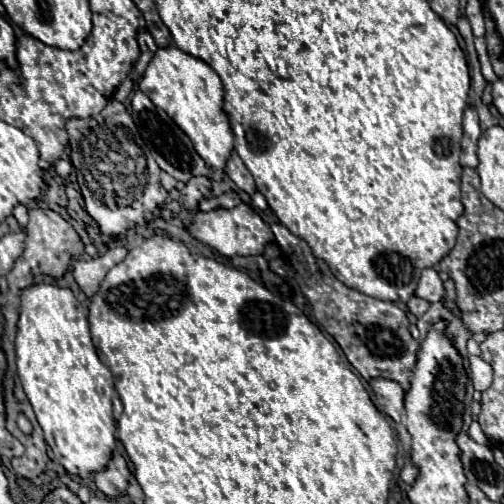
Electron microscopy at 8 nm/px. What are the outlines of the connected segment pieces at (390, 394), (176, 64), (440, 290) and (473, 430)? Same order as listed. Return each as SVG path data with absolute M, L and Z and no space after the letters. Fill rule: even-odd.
M380 377L370 379L370 387L372 387L382 411L386 415L390 415L396 423L400 423L402 411L404 411L404 389L396 381L380 379Z
M168 45L156 49L142 79L138 81L138 87L190 137L198 155L206 161L210 175L214 179L222 179L226 159L234 149L234 135L230 131L228 115L222 109L224 91L218 73L202 59L196 59L178 47Z
M424 269L422 271L422 277L420 277L418 287L416 287L416 295L430 301L430 303L436 303L446 295L442 279L436 273L436 269Z
M474 420L469 427L469 436L479 444L491 446L490 441L487 439L486 435L484 435L484 432L476 420Z

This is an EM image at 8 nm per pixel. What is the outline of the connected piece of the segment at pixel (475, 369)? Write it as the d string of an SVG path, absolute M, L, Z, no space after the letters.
M470 355L468 363L470 363L470 379L472 379L474 389L486 391L492 385L492 367L476 355Z

